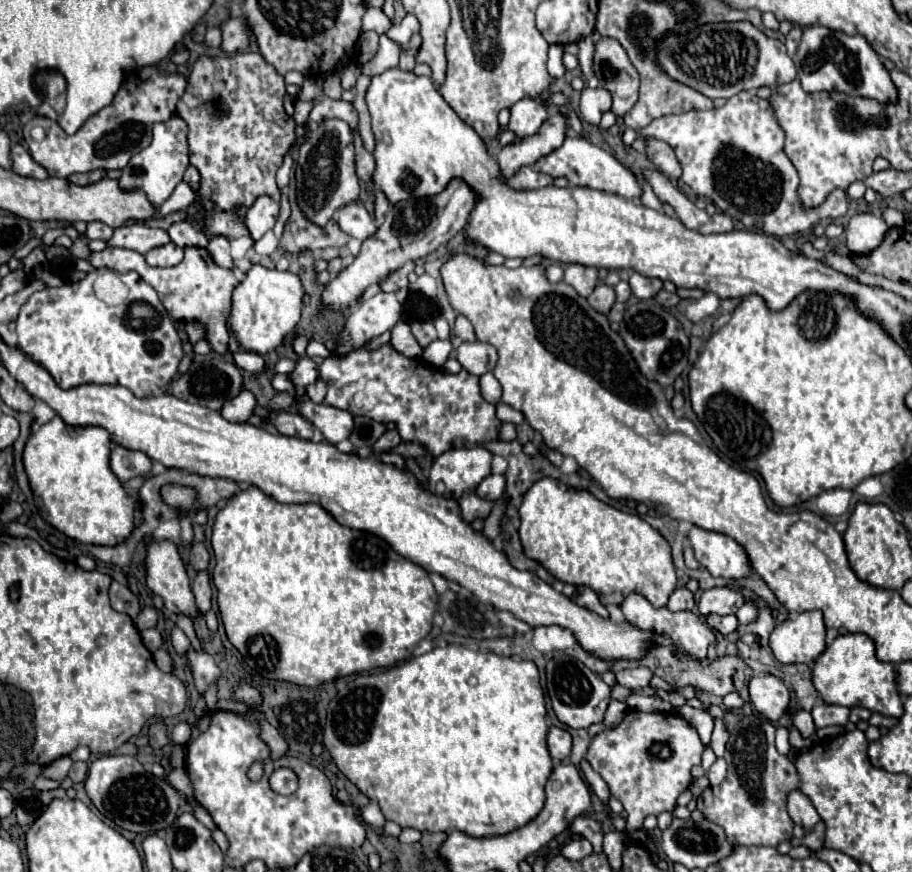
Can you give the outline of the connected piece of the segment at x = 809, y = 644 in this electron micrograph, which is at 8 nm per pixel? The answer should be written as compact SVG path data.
M820 610L794 614L770 636L774 656L784 664L812 664L826 650L826 626Z

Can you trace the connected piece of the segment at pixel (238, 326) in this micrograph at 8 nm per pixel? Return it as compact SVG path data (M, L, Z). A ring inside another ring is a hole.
M254 264L246 278L236 286L232 296L232 316L230 316L230 328L236 336L236 340L250 352L268 354L276 350L286 334L294 330L294 326L300 322L302 312L302 282L292 272L278 272L268 270L260 264Z

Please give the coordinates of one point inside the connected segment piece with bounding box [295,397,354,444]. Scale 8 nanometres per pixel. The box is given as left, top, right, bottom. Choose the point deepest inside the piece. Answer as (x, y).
(336, 425)

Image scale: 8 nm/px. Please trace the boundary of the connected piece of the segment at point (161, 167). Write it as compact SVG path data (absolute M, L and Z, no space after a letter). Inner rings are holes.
M172 116L168 122L160 122L154 126L154 138L148 148L138 152L136 156L130 158L126 168L122 170L120 176L120 186L124 190L134 190L140 188L148 194L148 200L154 206L160 206L162 202L168 200L176 184L182 180L184 170L188 168L188 142L186 142L188 126L180 116Z

